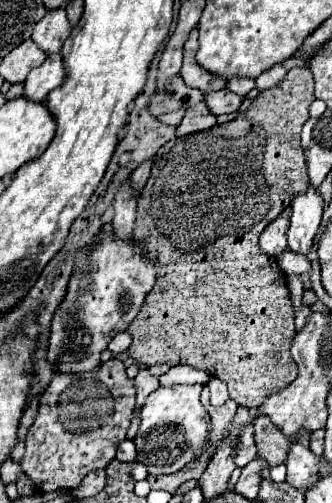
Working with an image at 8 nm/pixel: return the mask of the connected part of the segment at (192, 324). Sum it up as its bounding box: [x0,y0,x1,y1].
[128,67,316,409]

